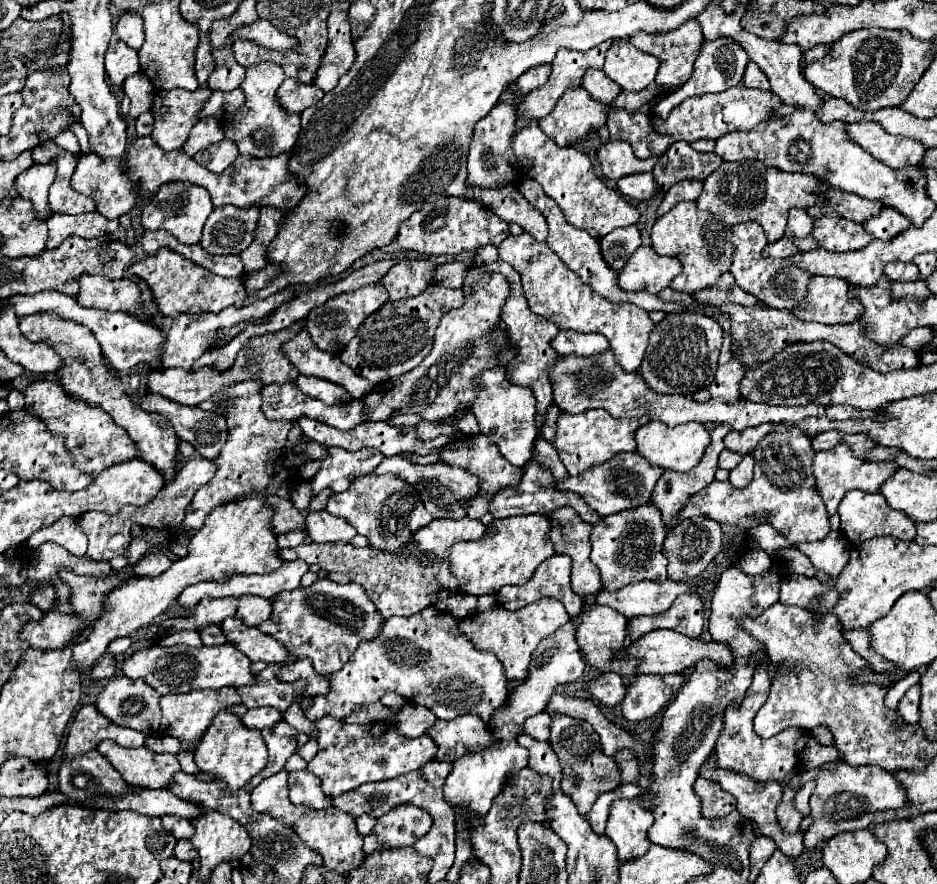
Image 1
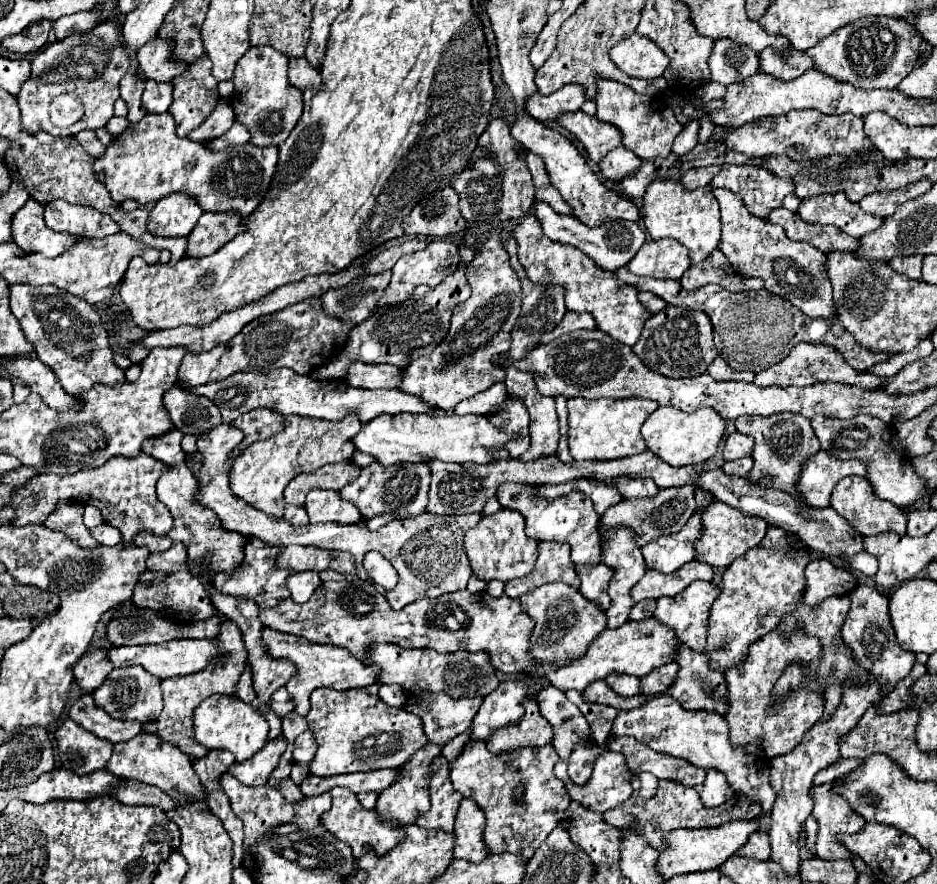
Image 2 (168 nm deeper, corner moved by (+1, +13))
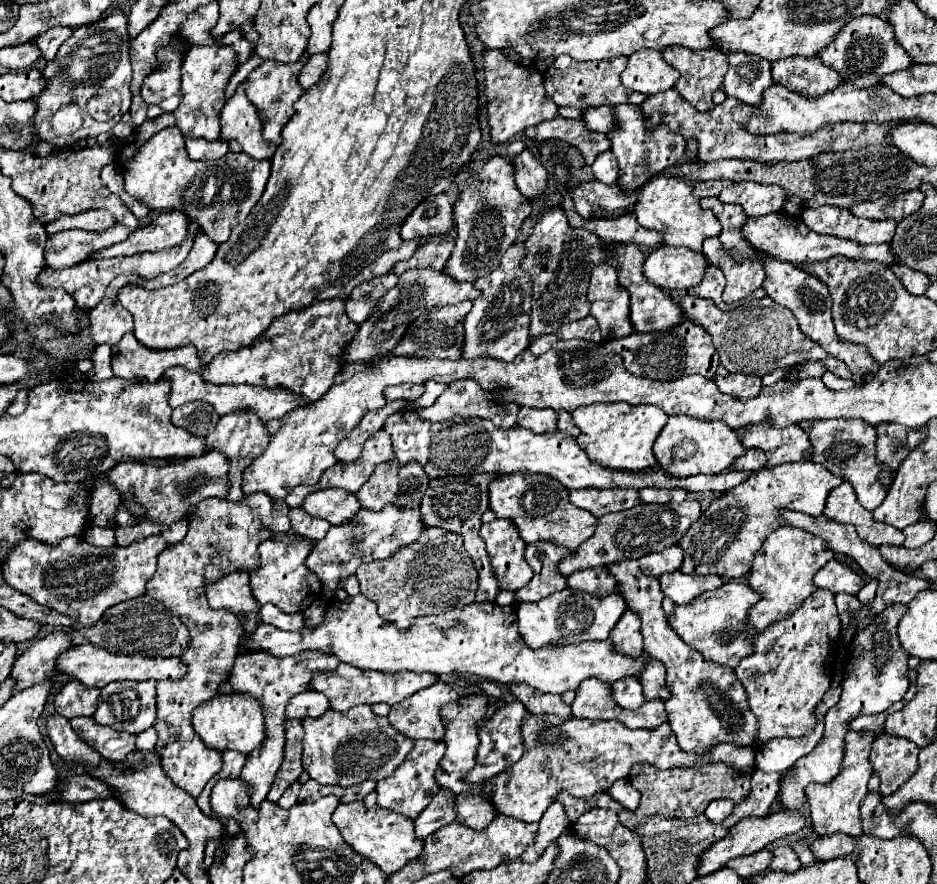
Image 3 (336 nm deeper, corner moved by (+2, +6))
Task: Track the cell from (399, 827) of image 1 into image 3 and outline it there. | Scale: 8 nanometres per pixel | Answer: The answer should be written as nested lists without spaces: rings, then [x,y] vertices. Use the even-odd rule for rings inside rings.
[[[419,740],[419,742],[415,742],[413,750],[409,752],[409,756],[401,764],[401,768],[397,768],[397,772],[393,772],[393,776],[377,782],[377,794],[379,794],[377,804],[415,820],[439,790],[439,784],[435,780],[435,770],[437,770],[443,754],[445,754],[445,742],[443,740],[433,740],[433,742],[431,740]]]

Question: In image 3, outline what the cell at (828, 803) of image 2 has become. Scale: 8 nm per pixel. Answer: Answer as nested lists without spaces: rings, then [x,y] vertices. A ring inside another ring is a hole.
[[[847,732],[845,736],[845,756],[839,770],[839,776],[827,784],[809,784],[805,788],[805,796],[809,802],[809,816],[813,828],[819,836],[831,836],[833,832],[847,832],[849,836],[861,836],[861,816],[859,806],[867,796],[867,782],[873,774],[873,766],[869,762],[871,744],[877,738],[873,732]]]

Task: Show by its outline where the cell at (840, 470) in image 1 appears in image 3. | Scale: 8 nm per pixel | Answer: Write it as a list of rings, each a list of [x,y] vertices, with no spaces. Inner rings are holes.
[[[797,462],[797,464],[781,464],[775,468],[761,468],[753,474],[749,474],[749,478],[745,482],[741,482],[739,486],[735,486],[733,490],[721,494],[719,498],[715,498],[709,508],[701,514],[701,518],[689,528],[689,532],[677,542],[683,548],[683,566],[681,572],[685,574],[717,574],[723,578],[741,578],[749,572],[753,556],[757,554],[757,550],[761,548],[761,544],[765,542],[765,538],[779,526],[785,526],[781,512],[783,510],[797,510],[809,516],[821,516],[823,508],[825,508],[825,500],[827,494],[837,488],[843,482],[843,478],[833,476],[823,464],[815,464],[815,462]]]

